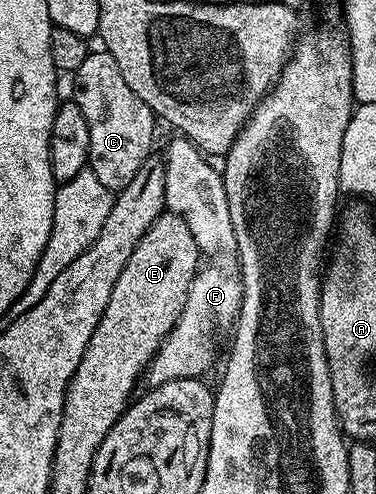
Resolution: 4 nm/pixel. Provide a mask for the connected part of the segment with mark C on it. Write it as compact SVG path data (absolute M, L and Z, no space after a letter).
M104 49L90 50L89 55L79 65L72 76L72 98L83 109L87 125L91 129L91 149L89 150L88 170L99 177L102 185L107 185L111 192L122 191L131 185L135 173L143 169L145 162L154 154L153 151L153 110L123 81L115 57Z

